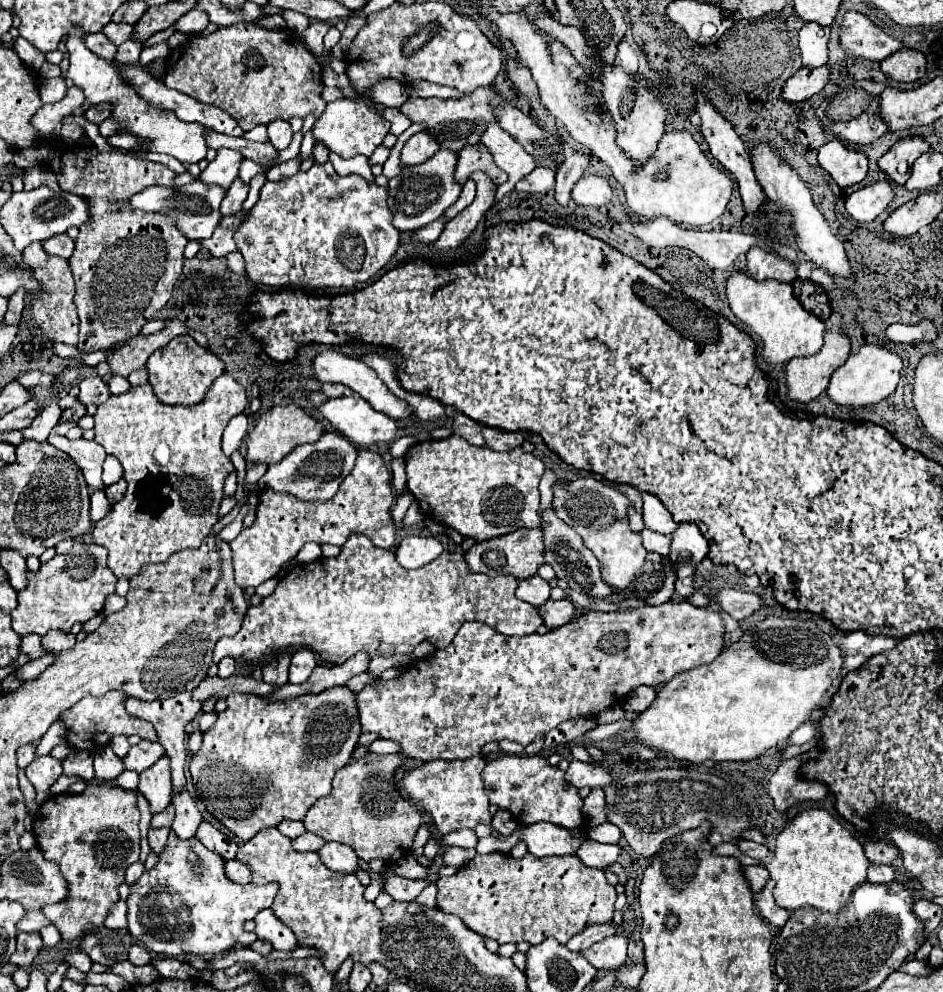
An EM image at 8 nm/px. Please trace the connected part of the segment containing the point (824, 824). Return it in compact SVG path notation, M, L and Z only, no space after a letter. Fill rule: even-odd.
M807 809L799 813L795 819L791 819L791 823L777 837L775 857L767 863L771 879L777 881L773 893L779 907L787 911L797 911L799 907L813 907L821 913L833 913L833 915L837 915L847 905L851 891L867 881L867 869L869 861L863 853L861 843L825 809Z

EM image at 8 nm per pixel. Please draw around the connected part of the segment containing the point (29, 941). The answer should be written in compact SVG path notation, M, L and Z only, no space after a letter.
M19 933L17 935L17 951L13 953L13 957L9 961L19 967L29 967L41 947L43 947L43 943L41 943L39 933Z

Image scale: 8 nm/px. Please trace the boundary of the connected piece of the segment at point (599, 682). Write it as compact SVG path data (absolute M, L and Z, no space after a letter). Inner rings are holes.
M667 601L663 605L645 605L639 609L627 609L627 611L611 611L611 613L601 613L601 611L589 611L583 613L575 619L571 619L569 623L565 623L559 629L547 631L545 635L533 633L533 635L523 635L523 637L509 637L509 635L501 635L495 629L491 629L485 623L463 623L461 629L455 635L455 641L445 647L445 649L437 649L433 653L433 657L415 661L413 665L409 665L407 669L401 671L401 677L391 679L391 681L383 681L383 679L371 679L365 689L361 689L359 693L355 693L357 697L357 709L359 709L359 725L363 733L377 733L381 739L391 739L401 747L401 755L405 755L407 759L413 761L435 761L435 759L443 759L443 761L455 761L455 759L467 759L473 755L481 755L481 749L485 743L491 741L501 741L501 739L509 739L521 745L529 745L533 743L537 737L547 735L551 729L559 727L563 721L575 719L575 717L597 717L601 711L619 705L631 691L635 691L641 685L649 685L649 687L659 687L661 683L669 681L669 677L677 675L677 673L685 673L689 669L695 669L699 665L711 663L721 647L725 645L723 639L723 623L721 623L721 615L719 611L713 611L713 607L695 607L689 601Z

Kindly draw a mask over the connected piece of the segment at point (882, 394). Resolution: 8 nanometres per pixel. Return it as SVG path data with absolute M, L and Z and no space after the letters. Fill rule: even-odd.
M863 345L857 353L853 353L845 365L841 365L829 379L827 395L835 405L841 407L867 407L883 401L889 397L897 383L899 383L899 373L901 373L901 359L887 351L885 347L879 345Z

